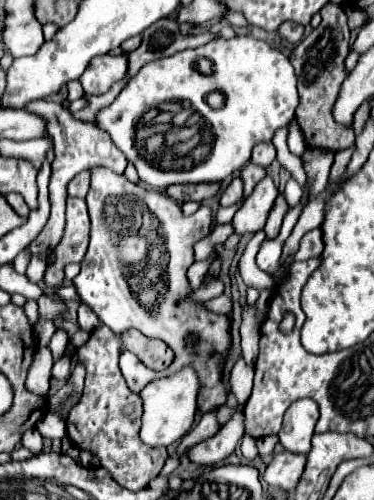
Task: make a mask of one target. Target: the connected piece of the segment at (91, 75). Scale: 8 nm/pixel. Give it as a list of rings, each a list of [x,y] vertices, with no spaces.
[[[102,55],[98,59],[90,61],[90,67],[80,75],[80,83],[84,93],[88,95],[100,95],[112,87],[112,83],[120,81],[126,75],[128,69],[128,59],[124,55],[112,57],[112,55]]]

